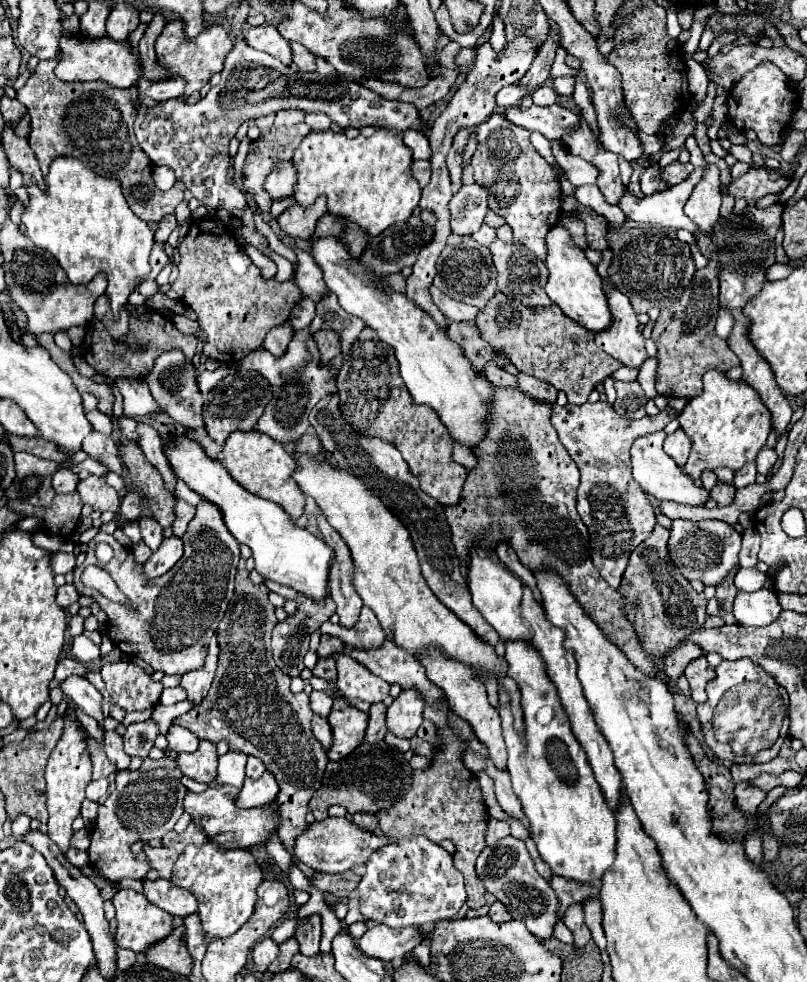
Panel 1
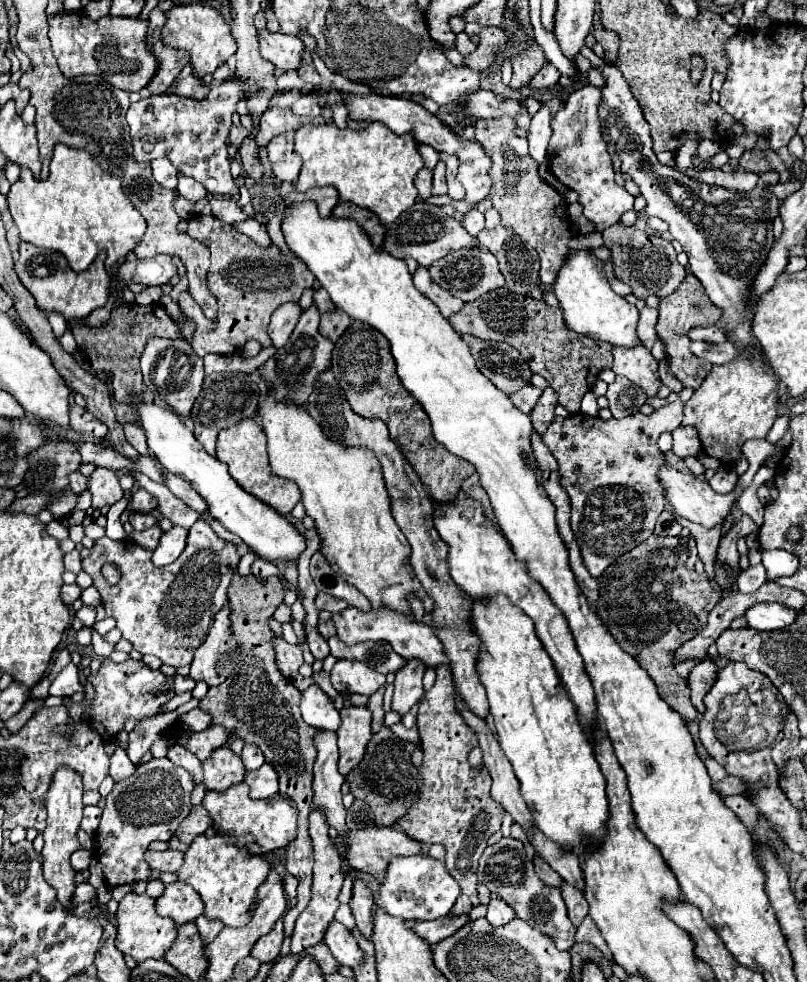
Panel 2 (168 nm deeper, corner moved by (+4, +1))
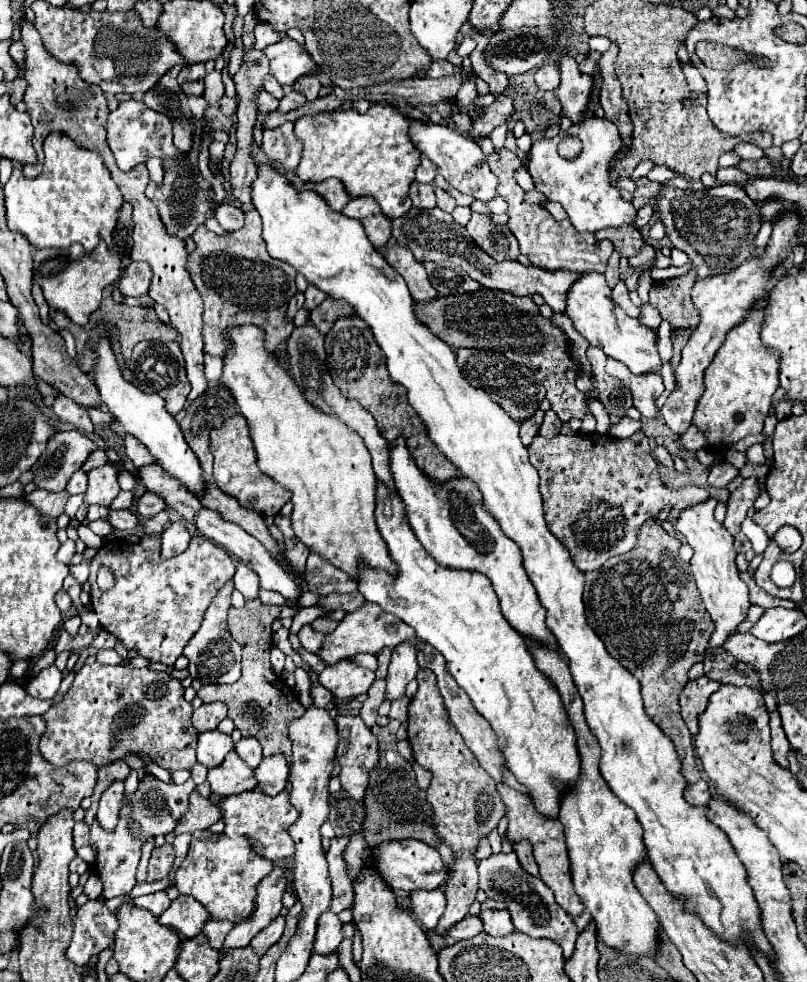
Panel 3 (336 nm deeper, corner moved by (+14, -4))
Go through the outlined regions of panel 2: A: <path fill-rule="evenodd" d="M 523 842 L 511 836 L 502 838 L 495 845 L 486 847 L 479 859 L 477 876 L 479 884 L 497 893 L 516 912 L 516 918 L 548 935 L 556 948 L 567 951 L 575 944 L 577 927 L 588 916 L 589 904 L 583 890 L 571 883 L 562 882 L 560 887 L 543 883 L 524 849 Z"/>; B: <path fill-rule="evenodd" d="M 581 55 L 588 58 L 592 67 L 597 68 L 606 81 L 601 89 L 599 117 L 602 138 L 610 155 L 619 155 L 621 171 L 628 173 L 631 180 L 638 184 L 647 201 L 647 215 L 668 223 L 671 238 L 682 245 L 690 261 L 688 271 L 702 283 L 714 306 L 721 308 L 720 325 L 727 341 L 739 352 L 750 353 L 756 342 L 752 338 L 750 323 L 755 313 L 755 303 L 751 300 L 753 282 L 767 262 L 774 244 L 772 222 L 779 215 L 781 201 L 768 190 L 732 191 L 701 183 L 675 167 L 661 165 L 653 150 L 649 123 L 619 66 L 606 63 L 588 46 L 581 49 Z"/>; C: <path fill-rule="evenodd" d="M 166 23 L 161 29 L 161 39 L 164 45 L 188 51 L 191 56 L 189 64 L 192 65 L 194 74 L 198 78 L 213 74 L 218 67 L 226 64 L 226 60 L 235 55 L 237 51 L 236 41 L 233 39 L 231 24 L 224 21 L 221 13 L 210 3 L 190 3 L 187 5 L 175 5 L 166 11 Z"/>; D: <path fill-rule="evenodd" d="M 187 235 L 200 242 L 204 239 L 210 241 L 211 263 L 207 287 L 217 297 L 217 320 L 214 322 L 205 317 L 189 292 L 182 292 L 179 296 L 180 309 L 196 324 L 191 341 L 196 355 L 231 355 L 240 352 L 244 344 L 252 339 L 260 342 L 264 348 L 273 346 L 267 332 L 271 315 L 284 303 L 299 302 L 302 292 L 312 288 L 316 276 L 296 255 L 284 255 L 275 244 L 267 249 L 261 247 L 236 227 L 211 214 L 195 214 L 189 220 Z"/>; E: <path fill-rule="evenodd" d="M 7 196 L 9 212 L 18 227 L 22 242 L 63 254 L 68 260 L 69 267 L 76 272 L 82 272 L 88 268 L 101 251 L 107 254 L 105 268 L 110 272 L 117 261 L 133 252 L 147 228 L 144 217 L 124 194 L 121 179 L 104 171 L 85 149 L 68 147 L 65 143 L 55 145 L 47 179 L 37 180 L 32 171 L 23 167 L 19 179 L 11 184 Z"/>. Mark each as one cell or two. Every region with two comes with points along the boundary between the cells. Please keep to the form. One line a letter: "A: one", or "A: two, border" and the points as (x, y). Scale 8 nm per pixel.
A: two, border (559, 887), (561, 897), (565, 902), (567, 916), (576, 927)
B: one
C: one
D: one
E: one

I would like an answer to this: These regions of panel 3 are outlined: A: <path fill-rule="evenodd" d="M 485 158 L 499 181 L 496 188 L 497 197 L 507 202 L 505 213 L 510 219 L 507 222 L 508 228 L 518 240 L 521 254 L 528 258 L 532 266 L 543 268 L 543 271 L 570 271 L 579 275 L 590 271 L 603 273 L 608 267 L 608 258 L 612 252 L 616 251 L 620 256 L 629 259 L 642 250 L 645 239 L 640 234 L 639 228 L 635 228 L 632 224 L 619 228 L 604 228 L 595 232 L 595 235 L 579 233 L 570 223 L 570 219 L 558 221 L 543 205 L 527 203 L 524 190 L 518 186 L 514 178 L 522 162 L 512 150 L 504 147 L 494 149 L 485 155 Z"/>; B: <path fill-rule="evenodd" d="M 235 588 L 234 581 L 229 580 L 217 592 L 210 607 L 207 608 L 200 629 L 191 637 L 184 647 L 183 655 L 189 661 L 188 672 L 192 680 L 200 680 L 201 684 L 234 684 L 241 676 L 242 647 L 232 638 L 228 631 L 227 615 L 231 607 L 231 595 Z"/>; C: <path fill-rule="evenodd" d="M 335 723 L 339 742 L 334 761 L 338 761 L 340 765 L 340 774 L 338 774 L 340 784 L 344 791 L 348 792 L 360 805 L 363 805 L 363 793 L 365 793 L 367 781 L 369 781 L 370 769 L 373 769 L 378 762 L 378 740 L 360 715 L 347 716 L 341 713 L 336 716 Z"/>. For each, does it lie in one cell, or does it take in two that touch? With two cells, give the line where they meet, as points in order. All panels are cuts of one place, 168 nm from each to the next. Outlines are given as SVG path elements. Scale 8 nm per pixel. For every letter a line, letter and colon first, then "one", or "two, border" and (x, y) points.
A: two, border (594, 237), (599, 240), (606, 238), (612, 244), (614, 250)
B: one
C: one

